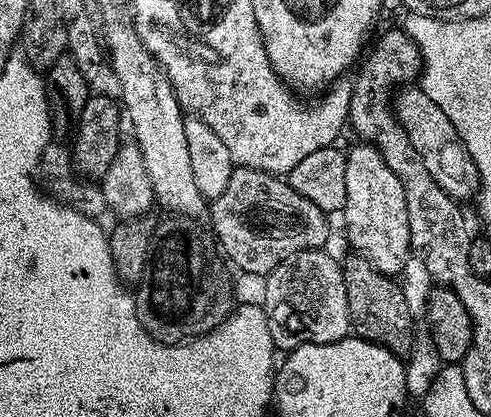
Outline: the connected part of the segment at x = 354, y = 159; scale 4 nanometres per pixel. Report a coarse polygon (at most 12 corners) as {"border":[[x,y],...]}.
{"border":[[372,144],[347,151],[348,242],[400,276],[412,241],[402,180]]}

